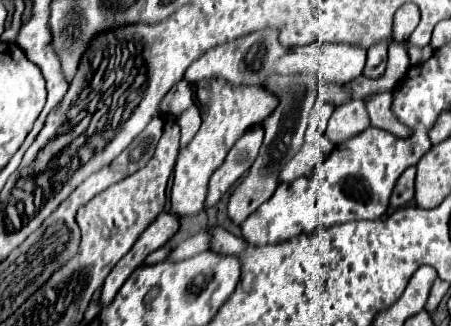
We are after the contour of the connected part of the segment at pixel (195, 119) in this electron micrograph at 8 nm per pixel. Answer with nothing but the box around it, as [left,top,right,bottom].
[177,105,201,147]

